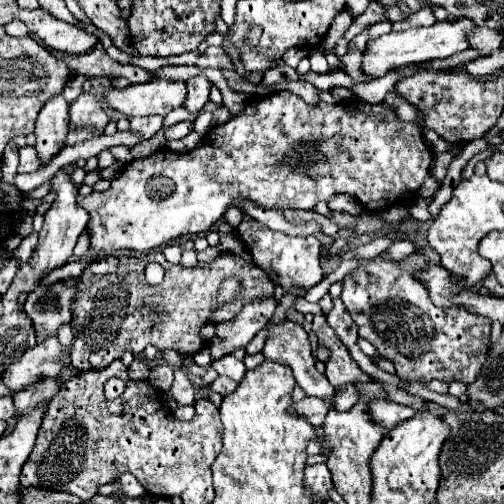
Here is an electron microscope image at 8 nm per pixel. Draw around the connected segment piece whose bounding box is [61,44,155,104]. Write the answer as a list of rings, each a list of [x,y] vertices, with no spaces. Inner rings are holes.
[[[97,44],[89,54],[65,56],[65,60],[71,64],[71,68],[75,68],[75,72],[79,72],[79,76],[75,76],[75,80],[71,80],[71,84],[61,94],[69,104],[75,102],[75,98],[81,94],[81,84],[85,80],[89,80],[91,76],[105,76],[105,78],[125,76],[133,84],[135,82],[149,82],[155,78],[155,72],[143,70],[135,64],[121,64],[121,62],[109,58],[103,44]]]

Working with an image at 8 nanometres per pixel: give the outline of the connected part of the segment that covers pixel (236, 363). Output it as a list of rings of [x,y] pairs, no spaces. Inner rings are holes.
[[[225,356],[223,360],[215,360],[211,366],[215,368],[215,372],[219,376],[229,376],[235,382],[241,382],[243,376],[245,376],[245,372],[247,372],[245,364],[241,360],[237,360],[235,356]]]

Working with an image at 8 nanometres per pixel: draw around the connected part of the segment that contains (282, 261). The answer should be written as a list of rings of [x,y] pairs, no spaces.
[[[247,214],[243,216],[243,222],[237,228],[241,240],[245,242],[245,246],[249,248],[253,262],[267,272],[267,276],[271,278],[273,284],[281,286],[285,294],[289,294],[291,290],[309,290],[311,286],[319,284],[323,280],[323,270],[319,266],[319,252],[321,252],[321,242],[315,236],[307,236],[307,238],[293,238],[287,236],[283,232],[273,232],[267,226],[259,224],[257,220],[249,218]]]

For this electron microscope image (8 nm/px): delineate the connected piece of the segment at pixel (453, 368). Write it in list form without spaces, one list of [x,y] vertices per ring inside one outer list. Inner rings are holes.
[[[417,254],[407,256],[403,262],[387,262],[377,256],[345,276],[341,300],[359,326],[359,336],[371,342],[383,358],[395,364],[399,380],[423,384],[431,380],[471,384],[479,376],[491,346],[491,320],[457,306],[449,310],[437,308],[423,282],[413,278],[413,272],[425,264],[427,260]],[[387,302],[393,302],[393,306],[383,306],[383,318],[373,318],[371,314],[381,308],[377,304]]]

